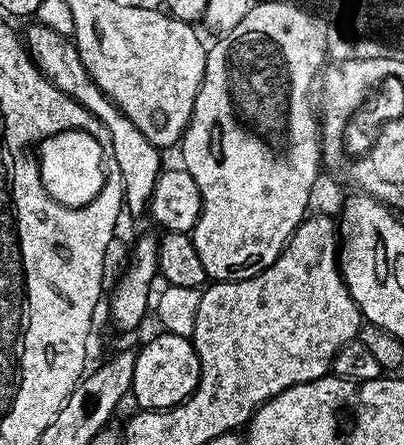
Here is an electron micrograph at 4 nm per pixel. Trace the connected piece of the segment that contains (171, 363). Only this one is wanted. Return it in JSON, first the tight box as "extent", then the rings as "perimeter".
{"extent":[130,334,199,411],"perimeter":[[[158,334],[143,348],[138,348],[130,389],[130,394],[139,402],[138,406],[149,411],[166,411],[178,407],[191,398],[199,384],[199,358],[194,342],[186,335]]]}

